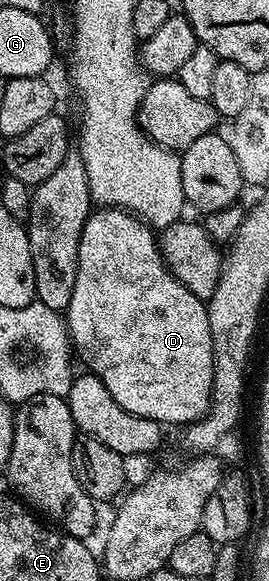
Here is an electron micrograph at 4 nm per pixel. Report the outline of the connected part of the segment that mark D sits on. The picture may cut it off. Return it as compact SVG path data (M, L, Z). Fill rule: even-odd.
M97 207L88 217L82 230L82 238L78 246L77 278L74 281L74 292L71 295L69 306L66 309L68 321L68 337L72 339L72 347L75 355L85 364L87 371L97 376L110 390L114 402L122 406L122 410L130 410L130 414L138 414L142 418L150 418L158 421L161 426L168 424L180 424L187 426L195 420L201 420L212 407L212 371L214 370L214 354L212 353L212 339L210 338L210 322L208 321L208 306L203 300L199 300L182 282L178 282L160 257L158 236L149 225L145 224L139 216L125 212L123 208Z

